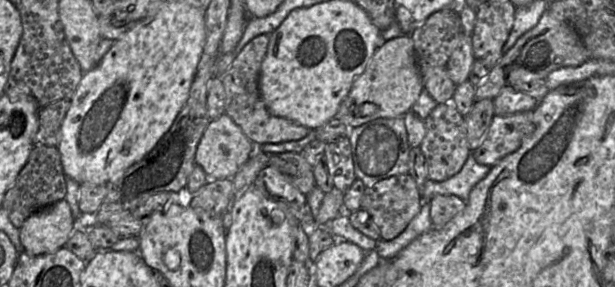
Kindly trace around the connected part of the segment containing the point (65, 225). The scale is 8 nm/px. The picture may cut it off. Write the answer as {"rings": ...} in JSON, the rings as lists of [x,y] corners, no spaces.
{"rings":[[[63,199],[31,214],[19,228],[22,250],[32,256],[64,247],[74,230],[69,204]]]}

